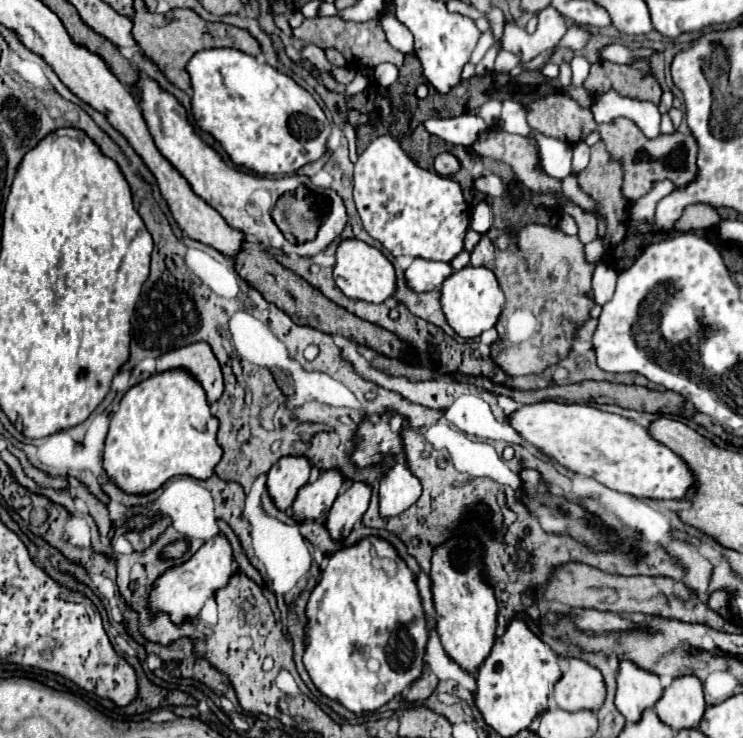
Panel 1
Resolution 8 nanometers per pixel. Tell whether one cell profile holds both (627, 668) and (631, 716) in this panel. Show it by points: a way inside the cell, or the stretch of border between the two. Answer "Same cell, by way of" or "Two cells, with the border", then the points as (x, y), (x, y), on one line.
Same cell, by way of (631, 692)

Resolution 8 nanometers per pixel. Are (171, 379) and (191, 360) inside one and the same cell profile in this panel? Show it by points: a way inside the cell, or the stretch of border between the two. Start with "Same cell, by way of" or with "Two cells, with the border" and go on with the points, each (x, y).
Two cells, with the border (156, 373), (173, 370), (174, 368), (187, 370), (200, 381), (211, 405)

